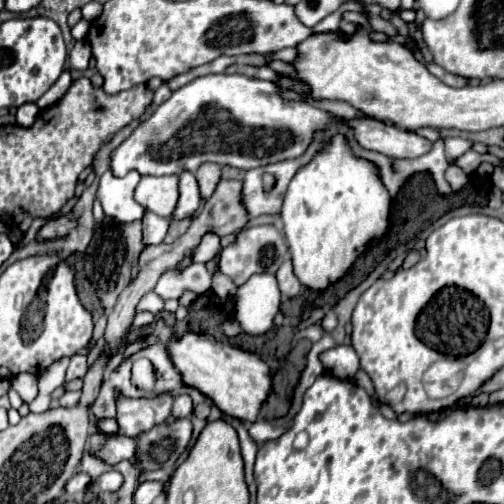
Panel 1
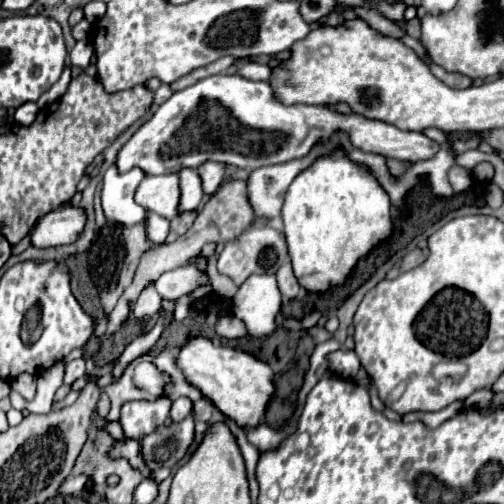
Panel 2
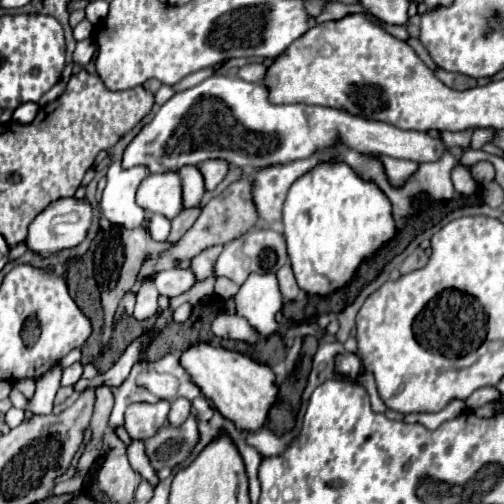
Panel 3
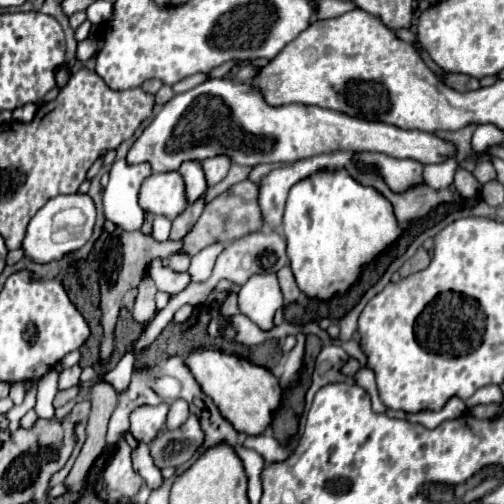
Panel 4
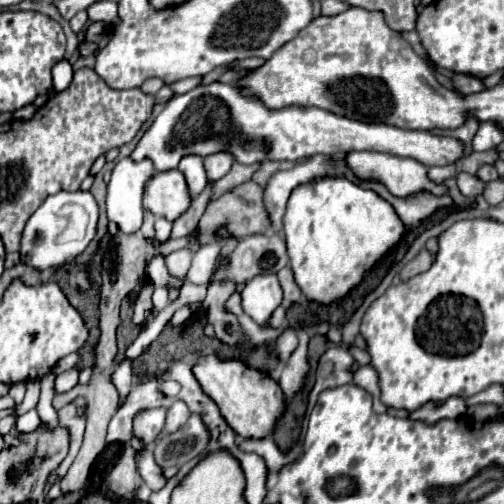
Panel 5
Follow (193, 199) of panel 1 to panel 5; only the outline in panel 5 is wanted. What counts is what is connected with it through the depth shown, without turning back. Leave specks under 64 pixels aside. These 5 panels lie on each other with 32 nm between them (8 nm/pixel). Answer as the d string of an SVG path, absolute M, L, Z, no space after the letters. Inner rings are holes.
M186 156L178 170L184 174L186 178L186 184L188 184L188 192L190 196L198 196L206 184L208 184L208 178L206 178L206 170L204 170L204 164L202 164L202 158L200 156Z

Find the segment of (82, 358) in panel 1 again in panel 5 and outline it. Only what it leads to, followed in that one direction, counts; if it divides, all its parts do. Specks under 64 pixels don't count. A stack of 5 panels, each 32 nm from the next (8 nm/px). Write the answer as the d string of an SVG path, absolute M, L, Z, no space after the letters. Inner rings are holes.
M70 368L70 370L62 372L62 374L58 374L56 392L68 392L70 388L74 388L78 384L78 374L80 374L78 368Z

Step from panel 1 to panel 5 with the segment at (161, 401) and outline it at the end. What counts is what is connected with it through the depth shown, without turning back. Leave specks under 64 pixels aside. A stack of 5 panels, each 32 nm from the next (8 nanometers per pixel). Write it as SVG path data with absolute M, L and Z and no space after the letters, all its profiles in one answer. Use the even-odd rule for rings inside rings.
M152 408L152 410L140 410L134 416L134 436L140 438L142 442L154 442L164 428L164 418L166 418L166 408Z

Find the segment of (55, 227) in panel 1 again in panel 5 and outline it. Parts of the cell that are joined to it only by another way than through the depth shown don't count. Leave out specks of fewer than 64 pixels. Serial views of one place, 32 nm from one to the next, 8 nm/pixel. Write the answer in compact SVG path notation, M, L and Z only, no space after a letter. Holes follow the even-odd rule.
M76 190L48 196L44 204L30 216L24 228L20 246L20 254L24 256L22 260L40 270L58 268L62 264L74 262L74 258L82 254L84 248L94 238L96 222L98 222L98 204L90 192Z

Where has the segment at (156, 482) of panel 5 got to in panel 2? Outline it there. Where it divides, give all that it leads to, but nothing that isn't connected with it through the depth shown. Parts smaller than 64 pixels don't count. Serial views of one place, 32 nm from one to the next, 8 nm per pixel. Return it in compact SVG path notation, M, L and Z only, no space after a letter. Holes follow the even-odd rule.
M126 438L126 440L116 440L114 446L112 446L112 450L108 452L108 456L110 456L112 460L126 458L126 460L132 464L132 468L138 468L138 470L142 472L144 478L150 476L150 470L146 468L146 464L144 464L144 460L142 460L142 454L140 454L140 444L138 444L136 440L130 440L130 438Z

